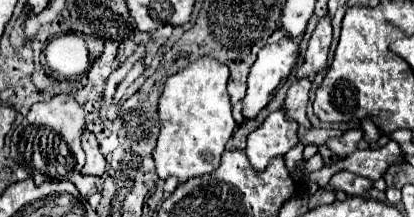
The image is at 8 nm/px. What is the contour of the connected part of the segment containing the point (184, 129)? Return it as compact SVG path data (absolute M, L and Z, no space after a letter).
M204 55L166 79L158 99L160 133L152 151L156 173L160 179L174 175L178 177L178 181L184 181L210 173L218 167L224 145L236 129L230 97L226 93L228 77L230 71L226 65L218 63L210 55Z

